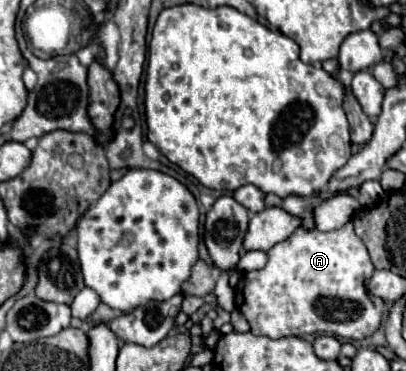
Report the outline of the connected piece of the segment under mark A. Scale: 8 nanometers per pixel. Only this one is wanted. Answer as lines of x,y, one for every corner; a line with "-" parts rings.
347,223
341,229
329,233
323,233
319,229
299,227
289,239
269,249
267,255
269,255
267,265
263,269
243,273
235,287
237,309
245,315
255,335
279,339
287,335
303,337
313,333
327,333
343,339
363,339
377,331
381,323
383,303
371,297
371,293
367,293
367,281
375,271
375,267
369,259
367,247
355,233
353,223

